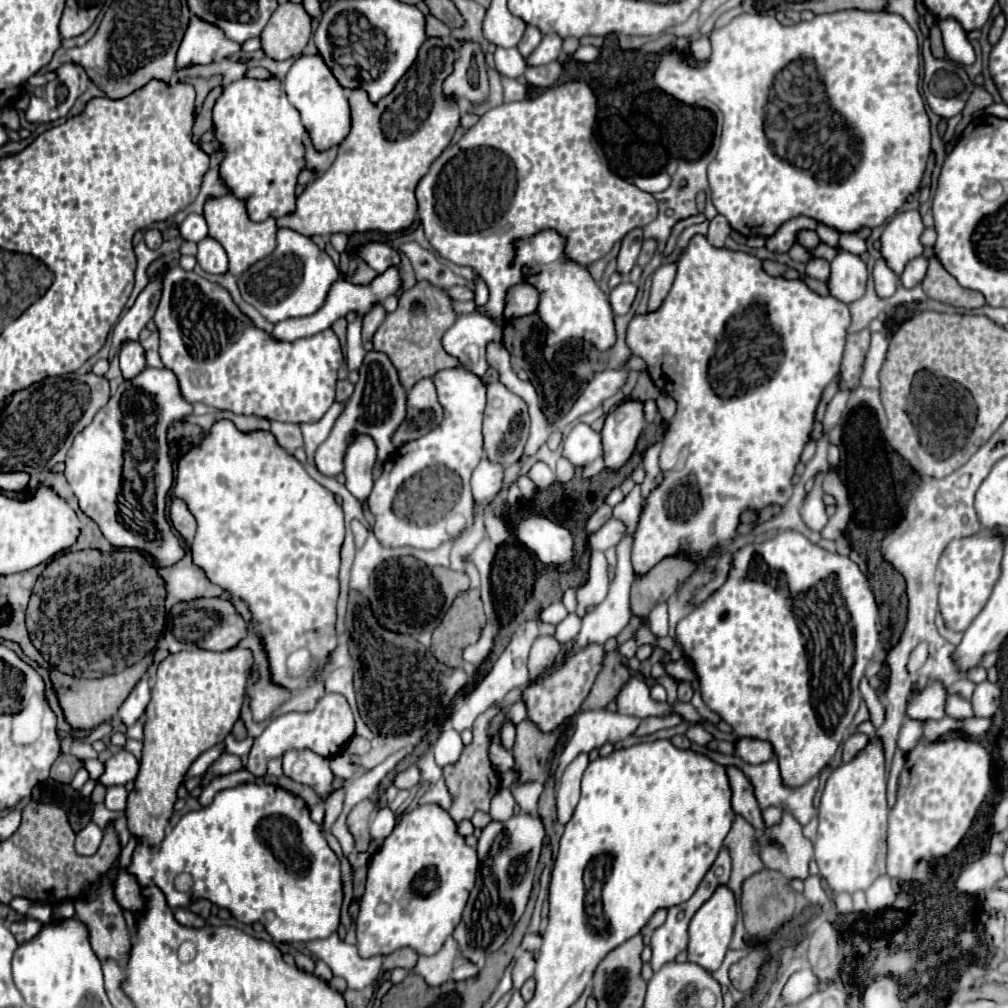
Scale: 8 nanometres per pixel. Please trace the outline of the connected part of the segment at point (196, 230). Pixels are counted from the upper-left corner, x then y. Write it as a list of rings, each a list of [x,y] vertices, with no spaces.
[[[190,213],[182,223],[180,223],[180,235],[186,241],[202,241],[208,235],[208,227],[206,227],[206,219],[204,215],[198,213]]]

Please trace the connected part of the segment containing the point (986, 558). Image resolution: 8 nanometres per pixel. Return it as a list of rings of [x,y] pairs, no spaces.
[[[986,531],[974,537],[956,539],[942,553],[938,569],[936,569],[936,579],[940,585],[938,605],[946,621],[946,627],[950,627],[950,631],[964,631],[976,619],[976,615],[984,609],[994,583],[1000,577],[1002,547],[1004,547],[1002,537]]]

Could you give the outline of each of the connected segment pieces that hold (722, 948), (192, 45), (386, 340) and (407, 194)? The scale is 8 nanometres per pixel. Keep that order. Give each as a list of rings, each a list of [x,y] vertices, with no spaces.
[[[718,885],[714,895],[696,911],[696,915],[690,921],[690,949],[688,949],[688,961],[704,967],[706,971],[714,971],[720,967],[736,923],[736,895],[728,885]]]
[[[194,15],[180,43],[176,65],[186,67],[194,63],[222,61],[232,53],[240,53],[240,49],[242,45],[228,39],[220,27],[214,27]]]
[[[418,281],[414,287],[406,289],[400,295],[398,309],[386,315],[386,321],[376,331],[372,341],[374,341],[376,351],[388,355],[388,359],[398,371],[398,377],[404,389],[410,389],[418,379],[432,377],[440,369],[458,365],[454,357],[442,351],[442,343],[440,343],[440,337],[444,335],[444,331],[448,331],[454,325],[456,317],[458,315],[452,309],[450,295],[428,281]]]
[[[428,37],[406,75],[376,105],[368,101],[366,91],[352,89],[352,129],[338,145],[338,157],[326,173],[302,191],[296,211],[280,217],[278,227],[288,227],[306,237],[364,231],[394,233],[410,227],[416,215],[414,189],[450,145],[460,125],[458,105],[442,95],[442,81],[450,75],[452,63],[452,47],[440,37]]]

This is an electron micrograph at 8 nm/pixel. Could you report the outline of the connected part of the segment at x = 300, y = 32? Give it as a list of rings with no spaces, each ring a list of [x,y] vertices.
[[[286,1],[278,5],[268,25],[262,31],[262,49],[272,59],[298,57],[312,33],[312,17],[302,3]]]

